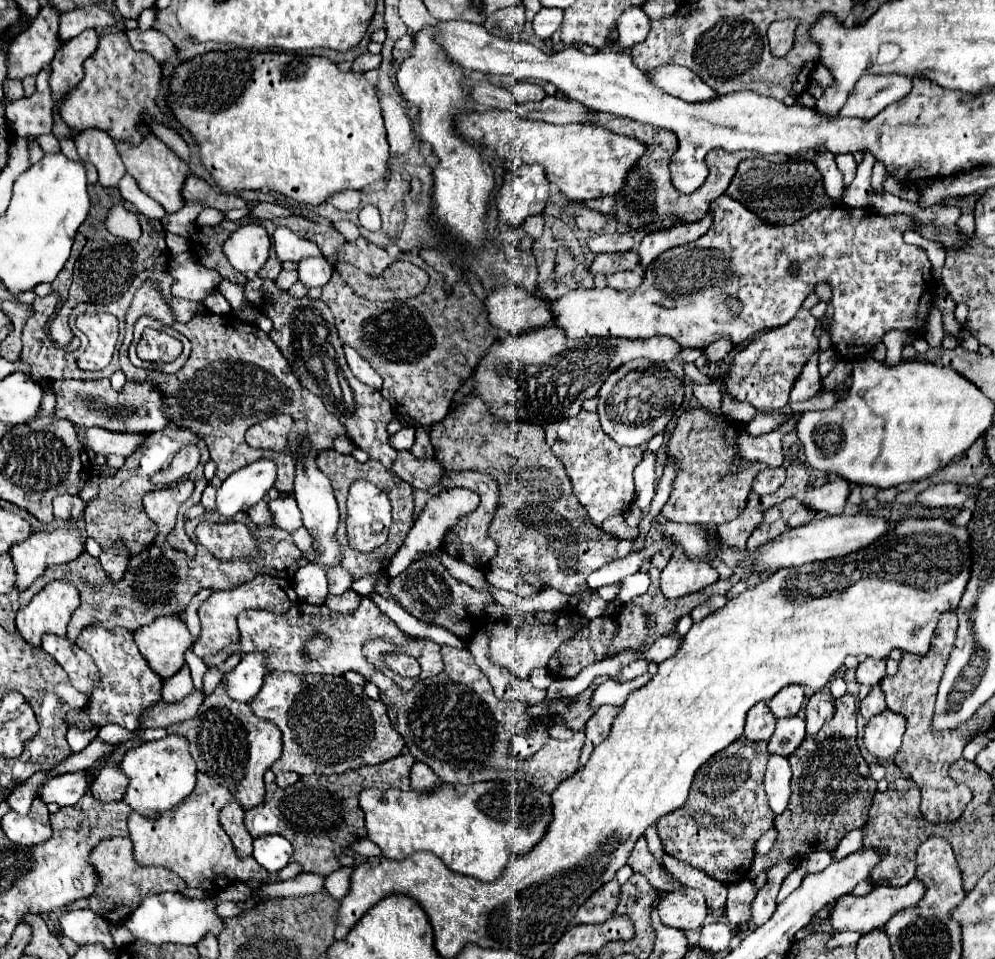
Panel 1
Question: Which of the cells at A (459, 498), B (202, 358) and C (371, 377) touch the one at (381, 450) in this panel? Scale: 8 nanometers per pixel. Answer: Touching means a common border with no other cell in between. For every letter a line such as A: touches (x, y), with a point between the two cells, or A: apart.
A: apart
B: touches (305, 387)
C: touches (353, 374)

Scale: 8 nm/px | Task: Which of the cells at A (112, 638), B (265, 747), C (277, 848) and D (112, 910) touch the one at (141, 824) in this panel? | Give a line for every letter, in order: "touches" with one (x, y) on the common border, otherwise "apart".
A: apart
B: touches (217, 783)
C: touches (260, 864)
D: touches (151, 865)

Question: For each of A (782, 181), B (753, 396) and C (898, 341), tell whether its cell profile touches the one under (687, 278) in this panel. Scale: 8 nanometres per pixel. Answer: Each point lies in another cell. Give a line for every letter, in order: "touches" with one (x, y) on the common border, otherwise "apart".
A: touches (769, 223)
B: touches (778, 326)
C: touches (896, 330)

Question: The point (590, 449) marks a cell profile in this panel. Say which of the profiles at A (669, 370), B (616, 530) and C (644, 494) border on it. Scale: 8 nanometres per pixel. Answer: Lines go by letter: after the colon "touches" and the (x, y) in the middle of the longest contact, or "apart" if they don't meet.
A: touches (610, 437)
B: touches (610, 516)
C: touches (633, 477)

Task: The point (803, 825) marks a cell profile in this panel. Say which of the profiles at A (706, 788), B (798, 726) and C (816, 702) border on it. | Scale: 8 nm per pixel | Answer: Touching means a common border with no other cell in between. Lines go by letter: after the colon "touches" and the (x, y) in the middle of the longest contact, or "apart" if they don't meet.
A: touches (750, 866)
B: touches (798, 746)
C: touches (826, 722)

